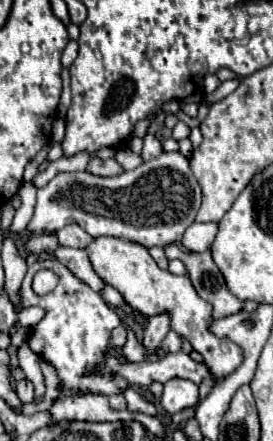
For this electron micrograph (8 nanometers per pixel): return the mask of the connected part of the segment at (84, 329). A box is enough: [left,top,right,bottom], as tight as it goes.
[19,261,213,395]

